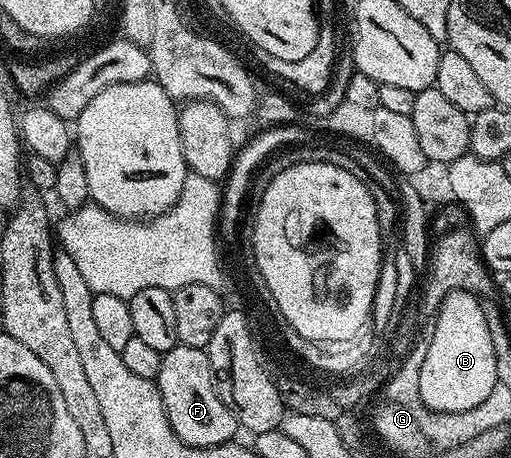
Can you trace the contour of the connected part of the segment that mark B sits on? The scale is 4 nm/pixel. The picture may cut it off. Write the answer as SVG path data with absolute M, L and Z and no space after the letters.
M445 292L440 301L440 309L436 313L435 328L433 337L430 338L432 343L432 352L428 352L426 363L424 363L424 376L420 376L420 388L424 388L426 402L432 403L432 408L468 408L468 404L477 406L478 402L484 401L484 396L488 396L488 388L495 385L492 382L492 344L488 344L488 328L484 325L484 320L480 320L483 314L483 305L477 297L470 292Z

